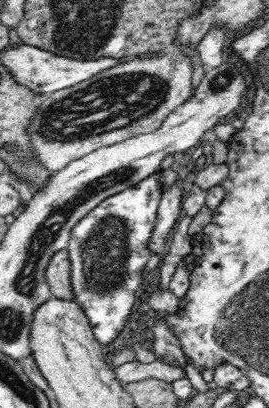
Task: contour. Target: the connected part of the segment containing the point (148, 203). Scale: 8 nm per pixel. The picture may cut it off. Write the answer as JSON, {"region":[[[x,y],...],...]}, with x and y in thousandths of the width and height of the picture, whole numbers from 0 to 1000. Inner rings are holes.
{"region":[[[584,424],[554,429],[539,441],[502,449],[487,461],[409,478],[349,507],[257,571],[257,642],[264,642],[264,716],[271,738],[309,755],[353,831],[387,855],[435,850],[435,824],[457,811],[465,789],[487,767],[502,730],[517,723],[539,691],[539,654],[569,625],[565,596],[591,500],[610,471]]]}

